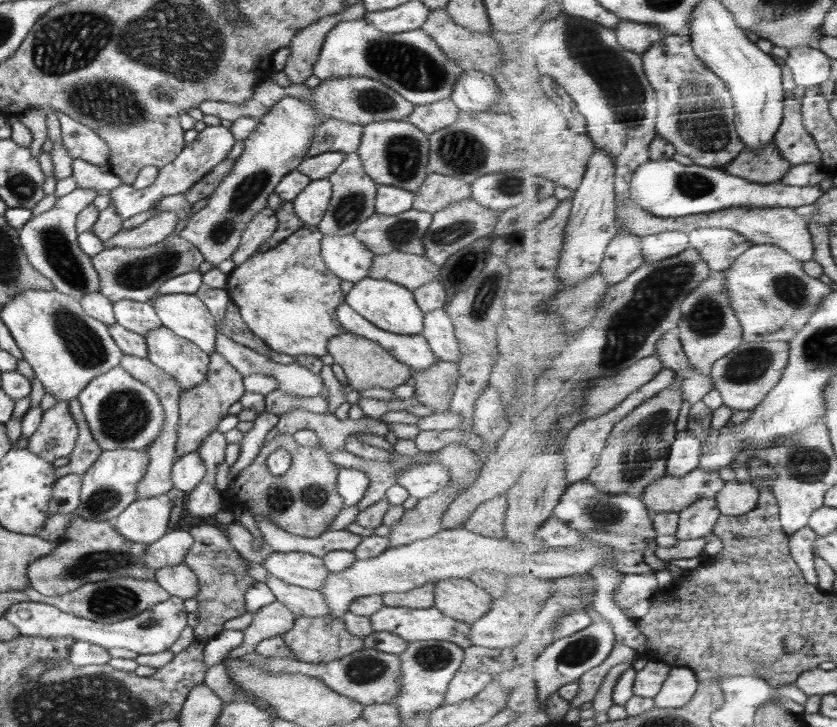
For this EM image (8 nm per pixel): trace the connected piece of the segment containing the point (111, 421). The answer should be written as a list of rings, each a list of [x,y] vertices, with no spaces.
[[[120,366],[91,378],[76,399],[82,405],[82,412],[94,440],[103,451],[116,449],[143,451],[160,435],[164,410],[158,396]]]

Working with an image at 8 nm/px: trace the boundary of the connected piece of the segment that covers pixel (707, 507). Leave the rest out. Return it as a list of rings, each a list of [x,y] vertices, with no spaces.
[[[717,498],[695,502],[681,512],[679,531],[676,536],[680,541],[691,541],[716,533],[718,521],[722,515]]]

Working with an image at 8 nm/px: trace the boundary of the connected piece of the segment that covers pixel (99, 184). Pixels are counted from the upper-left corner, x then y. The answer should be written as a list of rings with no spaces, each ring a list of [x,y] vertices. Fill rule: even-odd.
[[[73,158],[72,168],[72,177],[76,179],[76,186],[80,188],[110,191],[124,184],[120,176],[112,173],[108,166],[95,165],[80,158]]]

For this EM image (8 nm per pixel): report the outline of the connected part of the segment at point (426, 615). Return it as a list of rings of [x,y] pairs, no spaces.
[[[382,606],[370,616],[371,625],[374,631],[388,631],[400,636],[406,642],[416,642],[421,640],[437,640],[454,642],[463,649],[472,645],[470,640],[471,624],[459,621],[455,618],[446,616],[442,611],[434,607],[410,608],[410,607],[390,607]]]

